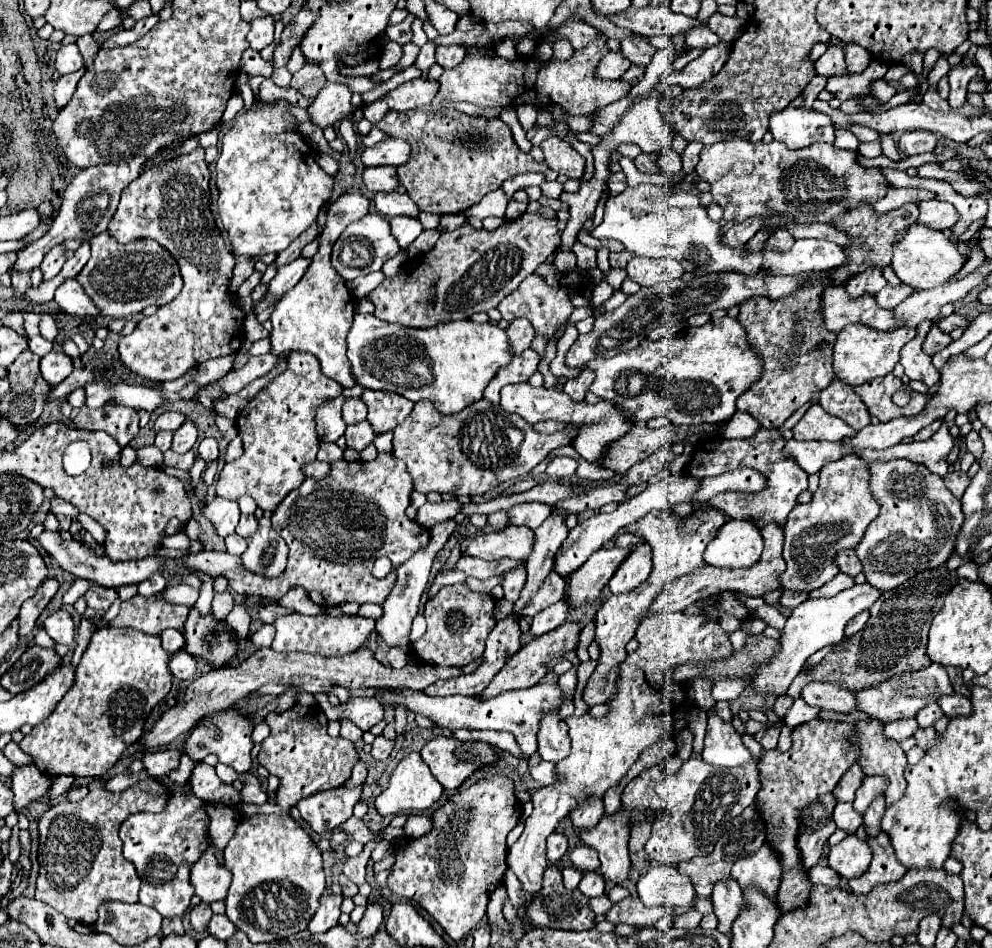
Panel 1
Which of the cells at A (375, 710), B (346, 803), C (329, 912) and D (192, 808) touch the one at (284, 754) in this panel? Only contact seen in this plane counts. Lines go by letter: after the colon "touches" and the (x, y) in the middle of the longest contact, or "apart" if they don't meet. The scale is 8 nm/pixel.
A: touches (323, 712)
B: touches (319, 792)
C: apart
D: apart

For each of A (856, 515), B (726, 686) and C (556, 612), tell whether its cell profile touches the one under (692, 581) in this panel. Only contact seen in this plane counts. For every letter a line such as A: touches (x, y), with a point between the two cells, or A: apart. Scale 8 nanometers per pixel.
A: touches (782, 558)
B: apart
C: apart

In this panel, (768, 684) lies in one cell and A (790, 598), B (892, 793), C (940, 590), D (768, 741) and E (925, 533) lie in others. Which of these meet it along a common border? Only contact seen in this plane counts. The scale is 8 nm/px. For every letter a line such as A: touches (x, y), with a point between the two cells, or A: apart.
A: touches (800, 604)
B: apart
C: touches (876, 600)
D: apart
E: touches (874, 586)

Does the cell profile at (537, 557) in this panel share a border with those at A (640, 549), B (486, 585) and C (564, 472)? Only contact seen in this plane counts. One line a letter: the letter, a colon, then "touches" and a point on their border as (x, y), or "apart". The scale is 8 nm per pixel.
A: apart
B: apart
C: apart

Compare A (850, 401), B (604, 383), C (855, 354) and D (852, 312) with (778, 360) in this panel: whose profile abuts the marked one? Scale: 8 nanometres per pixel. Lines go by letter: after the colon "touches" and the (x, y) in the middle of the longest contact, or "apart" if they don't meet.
A: touches (826, 387)
B: touches (758, 354)
C: touches (832, 356)
D: touches (821, 314)

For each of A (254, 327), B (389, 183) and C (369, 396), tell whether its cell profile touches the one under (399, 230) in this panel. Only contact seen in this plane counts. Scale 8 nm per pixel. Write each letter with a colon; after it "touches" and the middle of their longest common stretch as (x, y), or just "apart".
A: apart
B: apart
C: apart

